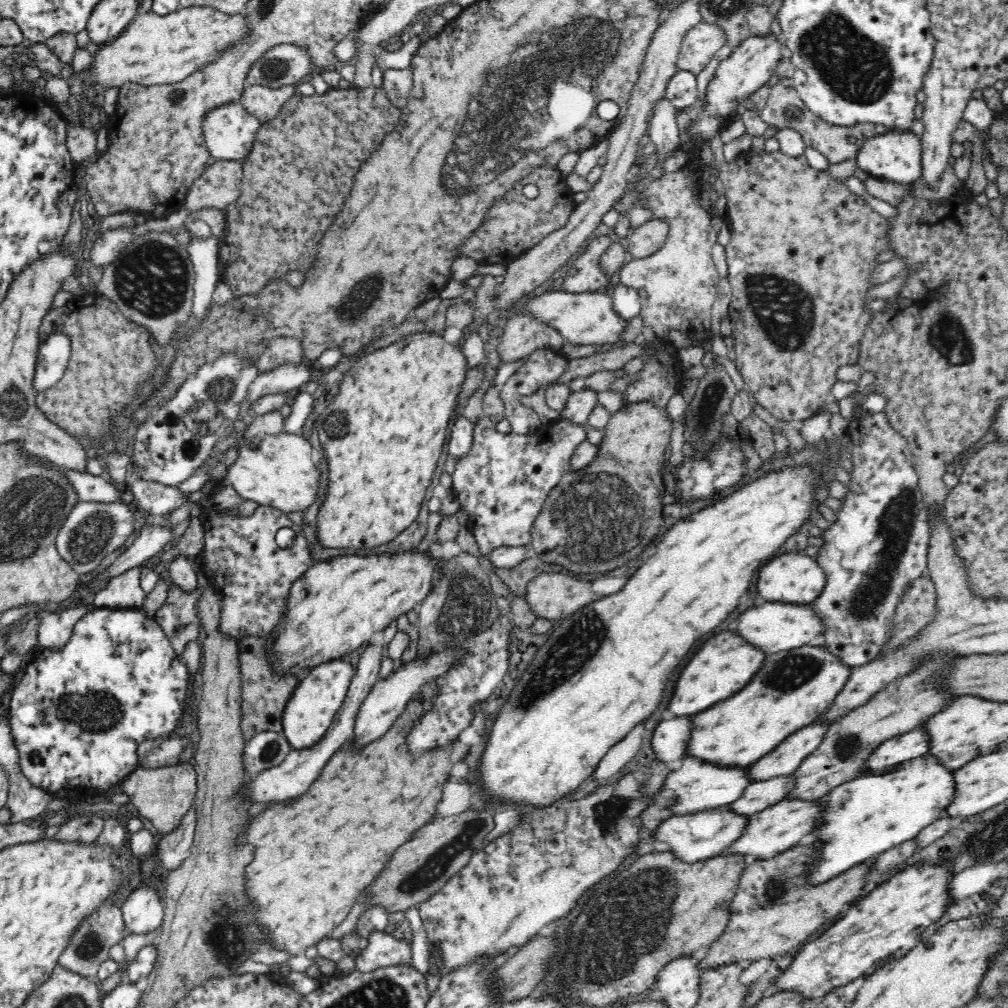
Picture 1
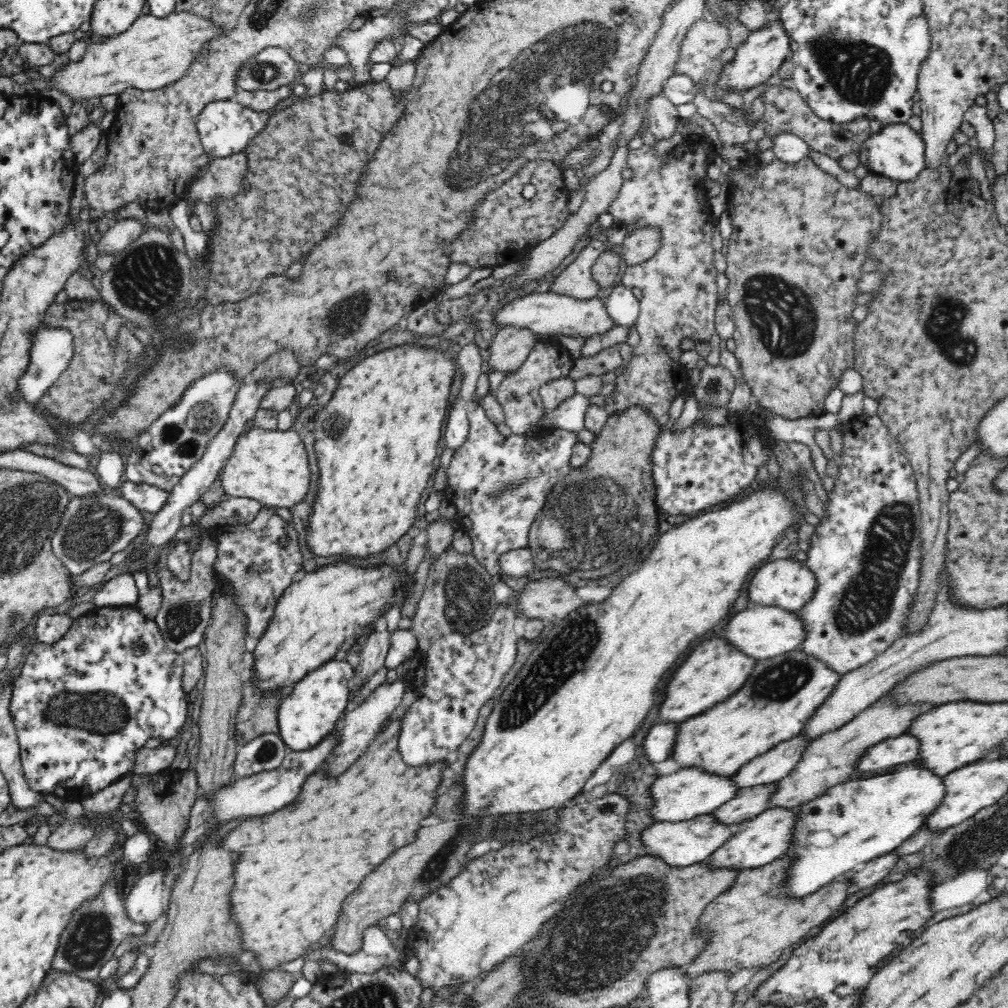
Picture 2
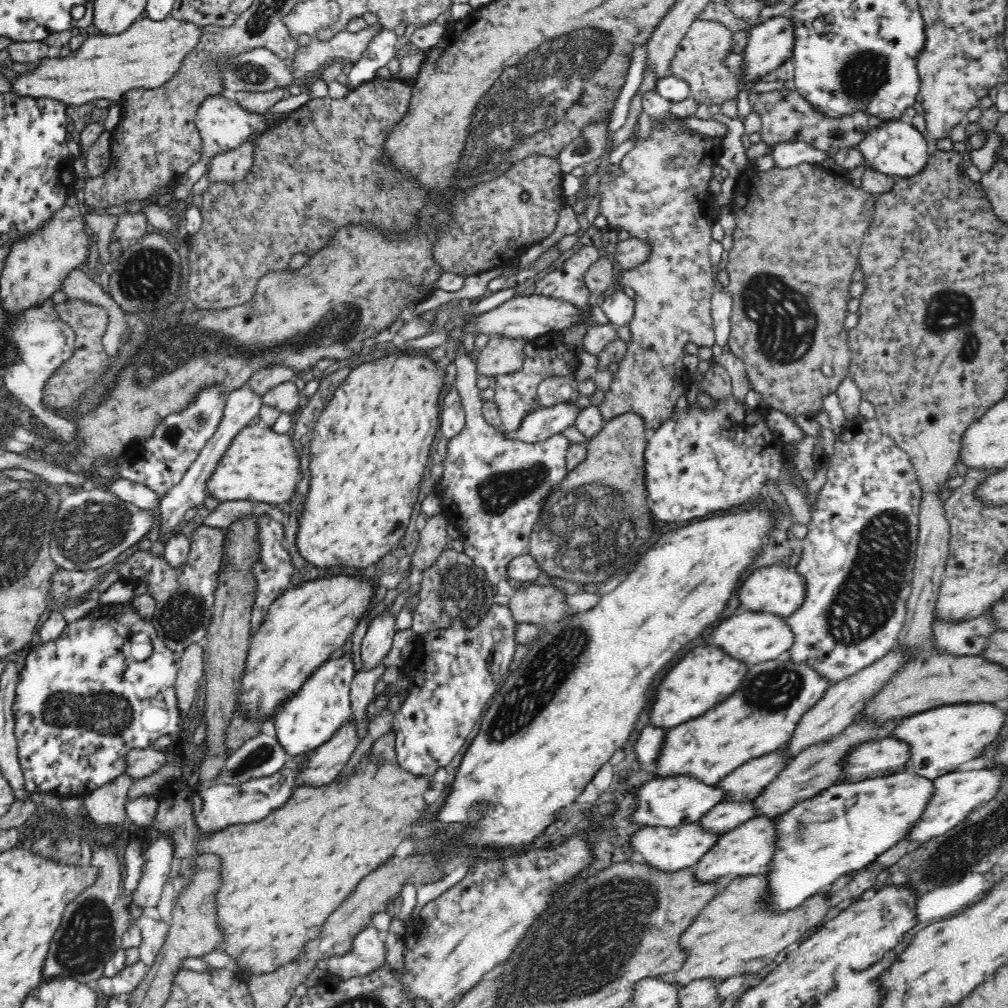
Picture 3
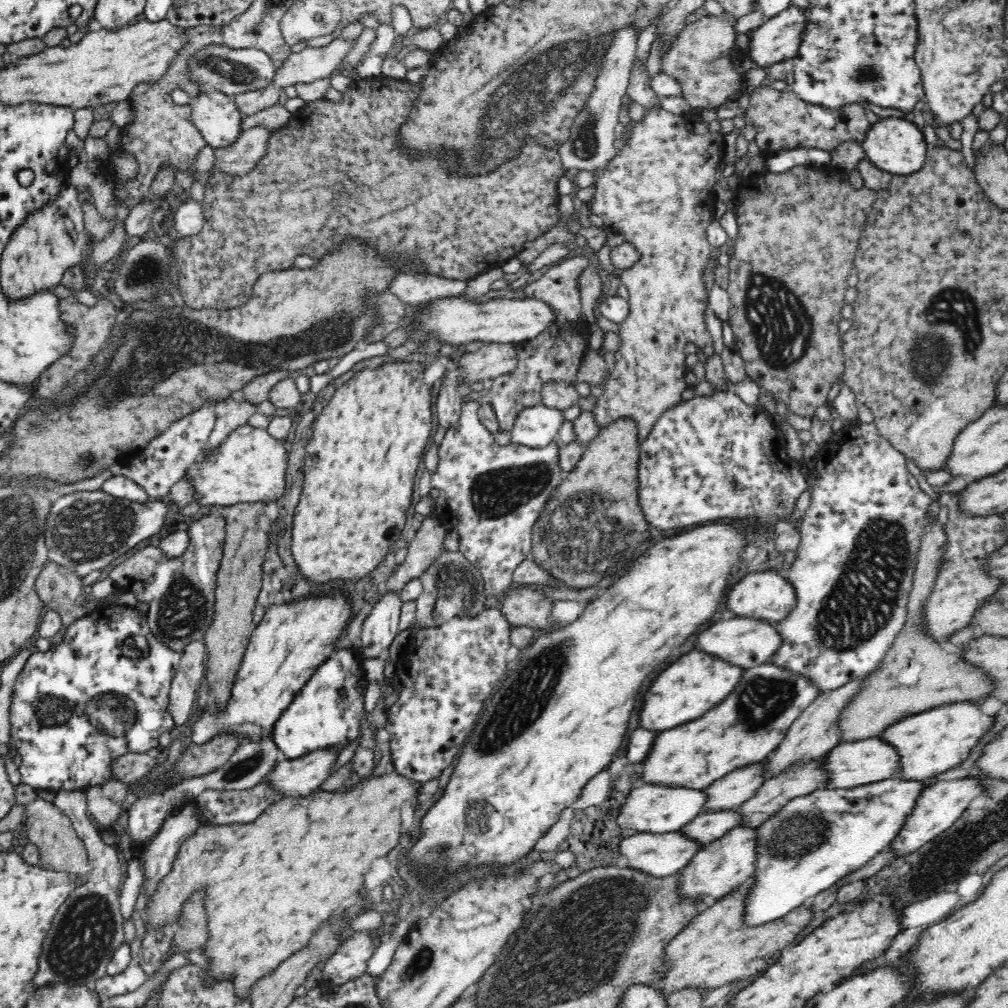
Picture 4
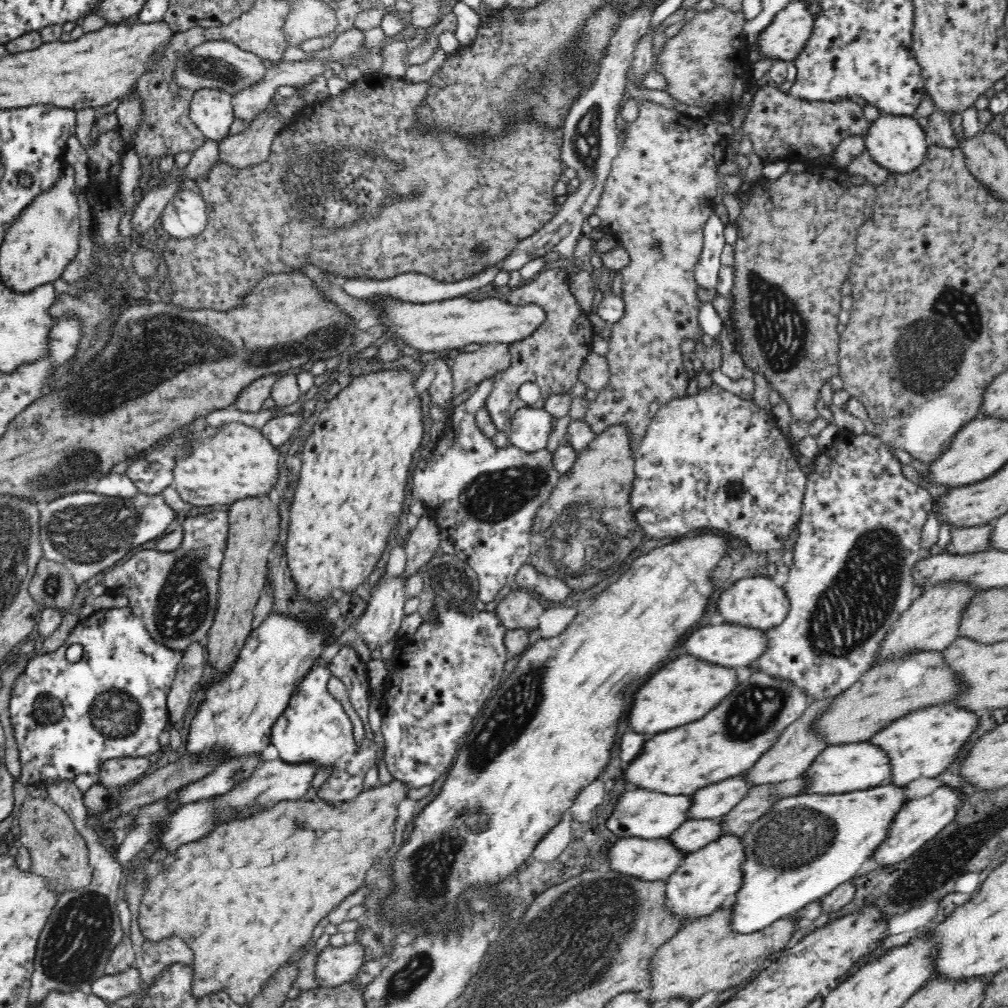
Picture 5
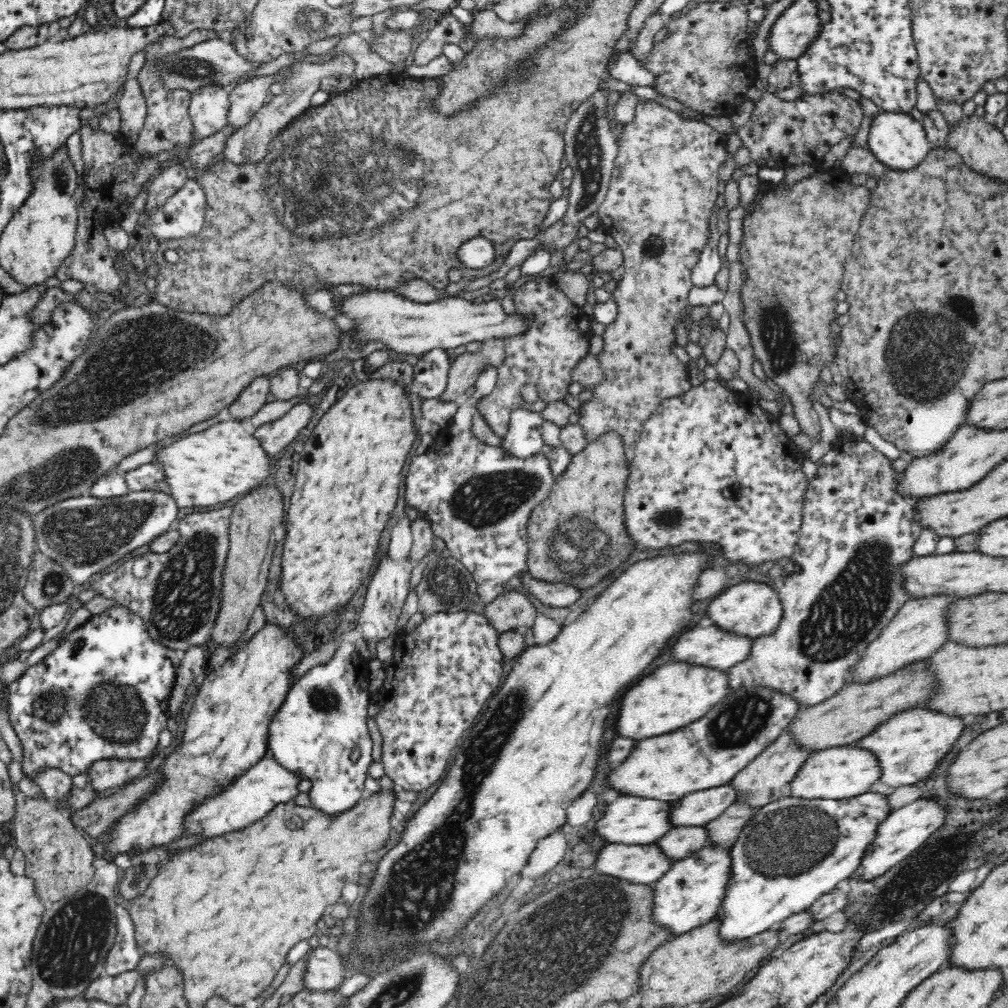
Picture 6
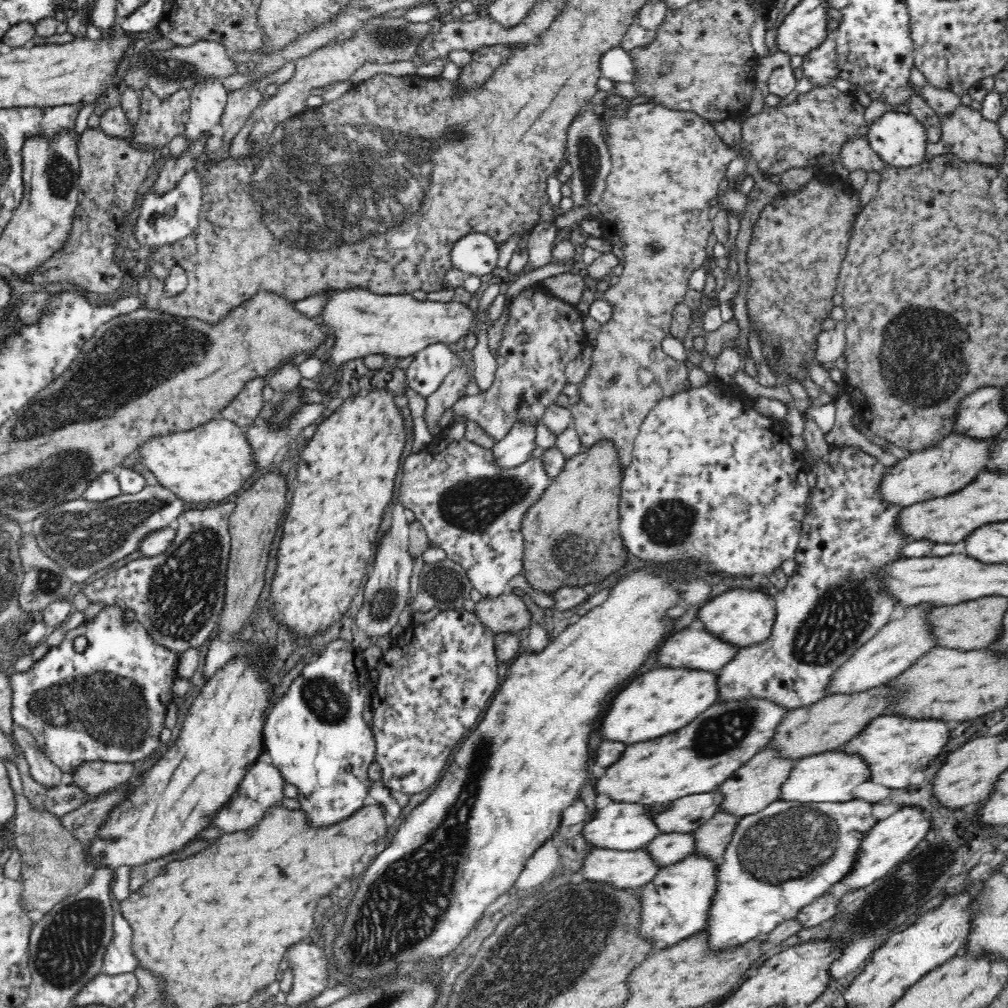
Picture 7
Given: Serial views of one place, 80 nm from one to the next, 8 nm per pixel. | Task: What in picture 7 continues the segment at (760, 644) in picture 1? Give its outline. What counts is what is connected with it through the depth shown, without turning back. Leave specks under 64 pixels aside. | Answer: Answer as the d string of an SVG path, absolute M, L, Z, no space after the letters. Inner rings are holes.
M686 628L666 638L658 648L656 662L664 668L694 668L702 671L720 671L739 652L739 648L721 642L705 630Z

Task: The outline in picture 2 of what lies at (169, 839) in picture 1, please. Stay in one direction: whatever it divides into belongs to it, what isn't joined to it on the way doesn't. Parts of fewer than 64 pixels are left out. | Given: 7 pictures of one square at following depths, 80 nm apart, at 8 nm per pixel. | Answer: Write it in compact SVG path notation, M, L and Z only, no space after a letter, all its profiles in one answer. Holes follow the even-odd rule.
M374 628L374 631L367 636L363 646L360 647L360 664L356 666L354 678L348 682L352 697L355 696L354 690L358 690L358 686L362 686L378 670L385 667L391 636L392 633L387 628L384 632ZM336 730L310 750L289 750L280 768L276 768L272 772L262 772L248 778L240 778L236 782L218 788L212 796L204 796L199 793L191 808L188 828L181 838L181 848L192 844L206 832L228 824L231 820L242 818L245 821L246 819L261 817L272 814L290 804L298 796L302 784L317 772L323 764L324 758L332 752L332 746L336 744L334 734L336 734Z

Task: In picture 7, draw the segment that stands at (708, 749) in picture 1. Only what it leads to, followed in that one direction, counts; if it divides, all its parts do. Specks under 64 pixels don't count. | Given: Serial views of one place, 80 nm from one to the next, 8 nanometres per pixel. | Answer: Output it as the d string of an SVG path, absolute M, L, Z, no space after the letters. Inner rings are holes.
M738 700L730 704L714 704L702 712L694 722L686 728L680 728L674 734L648 740L642 744L632 744L624 750L620 760L606 768L604 776L596 782L598 794L608 794L612 801L642 804L646 807L648 815L656 816L658 813L683 796L712 792L728 779L728 776L737 772L748 760L763 750L770 738L774 736L776 726L784 718L788 710L768 700Z

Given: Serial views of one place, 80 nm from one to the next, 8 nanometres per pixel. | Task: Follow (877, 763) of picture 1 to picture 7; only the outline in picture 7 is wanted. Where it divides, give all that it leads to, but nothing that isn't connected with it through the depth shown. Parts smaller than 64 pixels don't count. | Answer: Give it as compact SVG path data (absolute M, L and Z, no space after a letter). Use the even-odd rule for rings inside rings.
M838 750L826 751L797 759L776 799L799 803L846 802L850 800L850 790L866 780L870 780L870 770L860 756Z

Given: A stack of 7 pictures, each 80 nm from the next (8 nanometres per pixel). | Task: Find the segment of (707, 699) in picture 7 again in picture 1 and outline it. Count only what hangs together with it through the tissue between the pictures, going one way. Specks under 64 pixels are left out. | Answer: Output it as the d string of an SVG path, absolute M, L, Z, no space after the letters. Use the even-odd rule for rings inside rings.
M722 632L705 642L704 646L692 656L688 666L682 670L674 696L670 700L668 712L674 716L688 716L704 712L706 708L714 706L716 702L722 702L742 690L750 680L759 672L765 660L765 653L755 650L751 644L745 642L745 638L737 636L735 632Z

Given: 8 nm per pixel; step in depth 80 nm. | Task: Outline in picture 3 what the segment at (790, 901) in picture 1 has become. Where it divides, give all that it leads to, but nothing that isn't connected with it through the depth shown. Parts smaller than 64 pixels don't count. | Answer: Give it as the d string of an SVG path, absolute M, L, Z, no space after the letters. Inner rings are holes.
M764 874L736 877L726 883L678 938L686 958L684 964L670 974L669 982L680 988L693 980L708 978L721 983L737 974L756 974L786 946L798 942L810 928L820 924L821 919L828 919L827 913L833 909L833 902L827 902L822 892L794 910L772 915L760 905L768 896L766 890L768 879Z

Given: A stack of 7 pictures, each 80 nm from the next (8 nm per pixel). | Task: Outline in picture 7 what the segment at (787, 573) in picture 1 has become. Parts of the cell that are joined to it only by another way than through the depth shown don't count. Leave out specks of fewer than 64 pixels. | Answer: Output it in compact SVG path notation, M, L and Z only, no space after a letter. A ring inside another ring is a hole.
M753 586L746 590L730 590L714 600L710 600L698 612L698 620L702 620L707 634L716 636L721 642L735 646L739 650L765 642L772 633L774 616L776 616L774 599L770 595L766 595L764 589Z

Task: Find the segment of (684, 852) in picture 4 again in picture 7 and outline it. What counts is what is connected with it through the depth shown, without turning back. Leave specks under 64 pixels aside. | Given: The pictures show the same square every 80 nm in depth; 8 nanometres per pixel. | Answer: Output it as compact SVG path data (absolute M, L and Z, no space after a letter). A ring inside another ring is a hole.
M593 848L582 859L579 870L583 881L606 884L616 889L636 890L648 882L652 882L654 874L661 870L644 849L635 851L616 851L606 848Z

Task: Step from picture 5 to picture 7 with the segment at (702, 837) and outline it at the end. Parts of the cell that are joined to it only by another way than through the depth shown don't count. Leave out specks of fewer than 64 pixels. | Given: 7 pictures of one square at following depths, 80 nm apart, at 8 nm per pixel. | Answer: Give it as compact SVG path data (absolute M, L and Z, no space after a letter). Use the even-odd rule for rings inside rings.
M660 833L642 849L650 855L650 859L658 867L664 868L692 855L694 837L692 837L692 833Z

